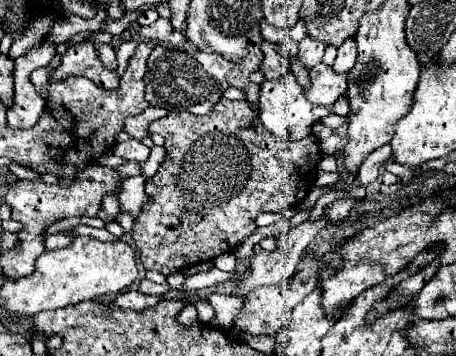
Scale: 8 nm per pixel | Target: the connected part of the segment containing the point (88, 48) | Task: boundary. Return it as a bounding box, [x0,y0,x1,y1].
[53,39,121,89]

